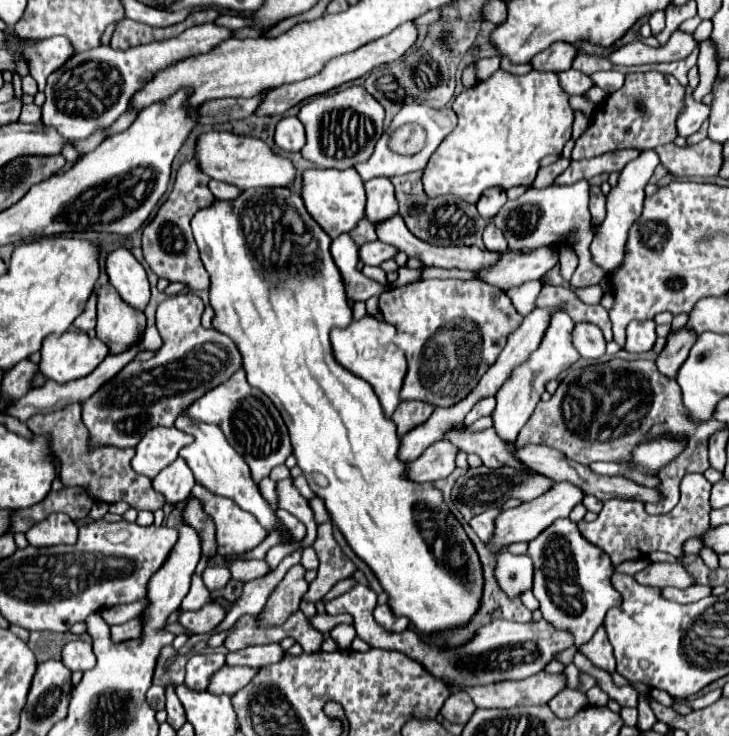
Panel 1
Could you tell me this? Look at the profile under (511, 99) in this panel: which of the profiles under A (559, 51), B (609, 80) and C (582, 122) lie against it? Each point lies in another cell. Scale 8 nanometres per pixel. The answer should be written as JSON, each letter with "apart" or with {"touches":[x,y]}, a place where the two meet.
{"A":{"touches":[545,70]},"B":"apart","C":{"touches":[572,123]}}

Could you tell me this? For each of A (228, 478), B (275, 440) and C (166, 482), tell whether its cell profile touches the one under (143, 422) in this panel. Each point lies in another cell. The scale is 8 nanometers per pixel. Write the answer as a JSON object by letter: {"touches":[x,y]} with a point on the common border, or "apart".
{"A":{"touches":[177,417]},"B":{"touches":[213,388]},"C":"apart"}

